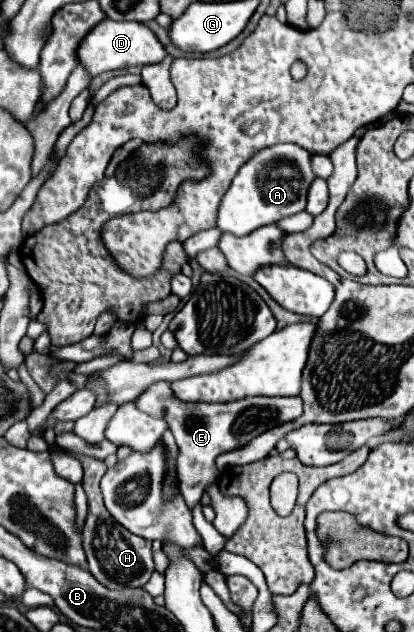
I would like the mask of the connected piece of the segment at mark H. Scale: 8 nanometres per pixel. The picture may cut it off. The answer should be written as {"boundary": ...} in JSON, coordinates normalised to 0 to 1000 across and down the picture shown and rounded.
{"boundary":[[[181,722],[200,734],[200,775],[215,788],[215,816],[200,832],[200,870],[210,877],[215,905],[258,930],[341,930],[370,908],[370,877],[365,877],[365,858],[350,851],[336,851],[302,839],[287,826],[278,826],[244,788],[239,763],[249,750],[258,747],[258,737],[249,728],[220,725],[220,722]]]}

